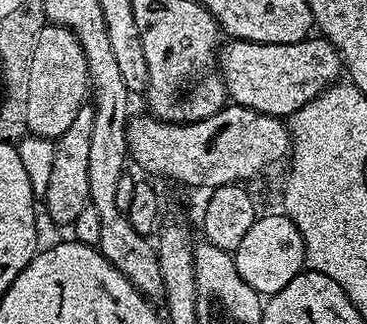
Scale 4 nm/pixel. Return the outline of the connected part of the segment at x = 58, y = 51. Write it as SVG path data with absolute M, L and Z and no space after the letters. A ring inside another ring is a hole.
M47 23L32 49L27 75L26 130L34 137L55 141L71 127L89 93L86 56L77 36L61 25Z

